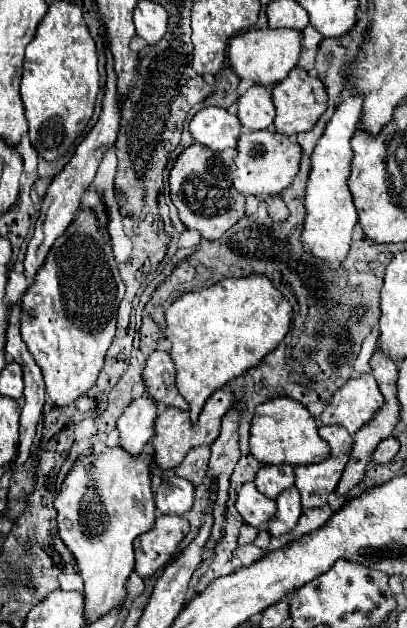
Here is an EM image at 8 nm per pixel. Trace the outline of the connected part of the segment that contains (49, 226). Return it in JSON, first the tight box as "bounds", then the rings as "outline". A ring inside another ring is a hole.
{"bounds":[25,51,121,283],"outline":[[[107,51],[107,91],[105,91],[105,99],[103,99],[103,111],[99,121],[95,123],[95,127],[89,131],[89,135],[81,141],[81,145],[77,147],[75,155],[71,157],[71,161],[65,165],[65,169],[51,181],[41,211],[39,211],[39,219],[37,219],[37,227],[35,227],[35,235],[27,245],[27,255],[25,255],[25,277],[29,283],[33,283],[33,277],[37,273],[37,269],[43,265],[53,241],[57,237],[61,237],[61,233],[65,233],[67,225],[73,221],[79,205],[81,205],[81,195],[85,193],[85,189],[91,185],[95,173],[97,173],[97,165],[103,157],[103,153],[115,143],[117,139],[117,131],[119,131],[119,121],[121,121],[121,111],[117,105],[117,89],[115,89],[115,73],[113,73],[113,57]]]}

